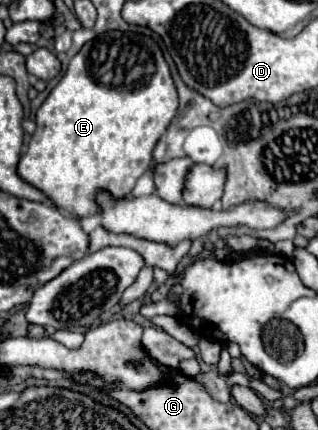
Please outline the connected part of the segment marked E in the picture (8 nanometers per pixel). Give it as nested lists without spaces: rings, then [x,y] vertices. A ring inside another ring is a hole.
[[[123,31],[103,33],[81,47],[69,61],[63,79],[39,107],[35,119],[37,129],[31,135],[27,151],[19,159],[17,175],[45,193],[57,209],[63,209],[77,219],[97,215],[97,201],[93,201],[93,197],[97,197],[101,189],[115,201],[131,195],[135,181],[149,169],[153,147],[175,117],[177,103],[177,89],[169,67],[151,37]]]

